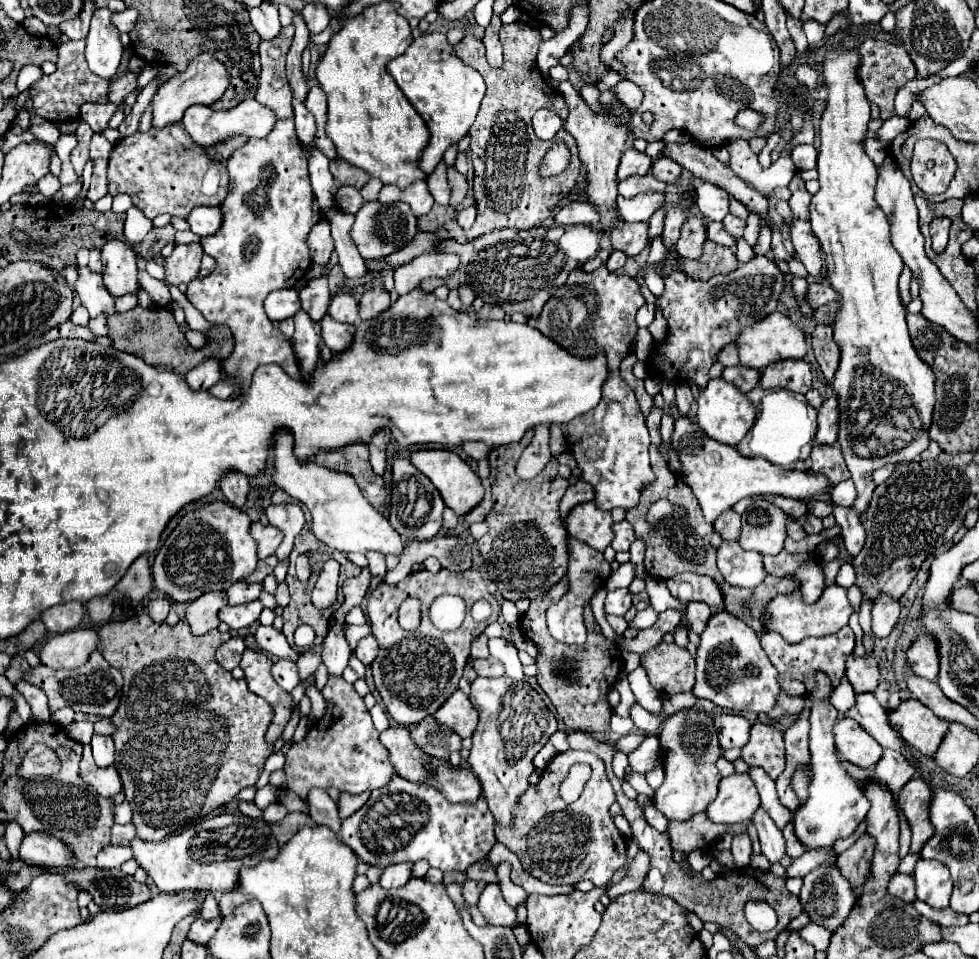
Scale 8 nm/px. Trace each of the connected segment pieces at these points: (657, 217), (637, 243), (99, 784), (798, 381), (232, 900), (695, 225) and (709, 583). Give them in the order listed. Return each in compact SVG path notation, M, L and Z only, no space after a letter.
M659 208L653 218L649 220L649 242L653 242L661 232L663 232L663 218L665 218L665 210Z
M623 222L619 228L611 230L611 246L627 256L637 256L647 246L647 222Z
M85 744L83 746L83 758L81 758L81 780L89 786L93 786L101 796L115 796L121 790L121 780L119 780L119 772L115 766L111 768L99 768L93 762L91 756L91 746Z
M781 360L761 370L761 388L787 388L791 392L807 394L811 390L809 364L805 360Z
M237 890L221 894L221 898L219 898L219 910L221 910L221 916L231 914L231 912L233 912L239 904L243 904L245 900L247 900L247 896L241 894L241 892L237 892Z
M693 216L683 222L681 226L681 238L677 242L677 254L681 258L699 258L703 254L703 244L707 240L707 226L705 220L699 216Z
M683 572L679 576L673 576L667 580L667 588L671 596L681 600L683 604L689 602L705 602L713 610L723 608L723 596L719 586L709 578L709 576L699 576L699 574L689 574Z

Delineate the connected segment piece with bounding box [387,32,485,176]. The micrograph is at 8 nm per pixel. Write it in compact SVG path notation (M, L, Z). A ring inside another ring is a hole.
M439 32L423 34L417 40L413 40L405 54L389 62L387 70L395 78L397 86L403 90L407 100L421 114L431 132L429 144L421 152L421 170L429 176L435 170L435 166L443 160L445 150L469 134L479 104L485 96L485 82L475 68L467 66L463 60L455 56L453 46L447 42L445 34Z

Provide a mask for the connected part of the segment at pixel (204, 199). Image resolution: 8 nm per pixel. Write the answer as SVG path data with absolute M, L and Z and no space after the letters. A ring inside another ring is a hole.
M181 122L169 124L163 130L151 128L149 132L135 132L131 136L119 140L113 146L113 152L109 156L109 194L111 196L117 196L121 192L129 194L133 198L133 206L137 206L149 220L153 220L159 214L187 218L195 206L219 206L225 200L227 190L229 190L229 176L227 176L227 170L223 168L223 164L215 164L205 154L205 148L201 148L199 144L195 144L191 140L191 136L187 136L187 130L183 128ZM211 166L217 166L217 170L219 170L219 186L213 196L205 196L201 192L201 184Z

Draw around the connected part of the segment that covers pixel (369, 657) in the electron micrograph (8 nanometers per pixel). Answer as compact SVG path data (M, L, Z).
M367 636L367 638L359 640L359 646L357 646L357 650L355 650L357 658L359 658L365 666L369 666L369 664L375 660L377 652L379 652L379 646L377 646L375 636Z

